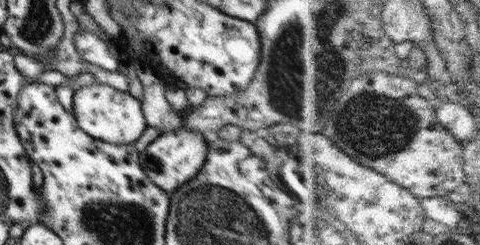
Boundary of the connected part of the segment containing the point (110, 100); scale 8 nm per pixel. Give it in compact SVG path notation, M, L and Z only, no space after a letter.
M94 82L74 92L74 116L78 126L95 139L125 145L134 143L147 127L142 100L129 92L122 92L107 84Z

